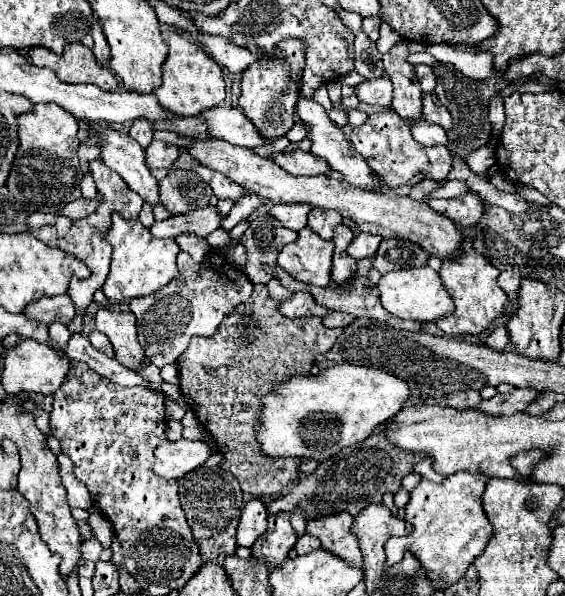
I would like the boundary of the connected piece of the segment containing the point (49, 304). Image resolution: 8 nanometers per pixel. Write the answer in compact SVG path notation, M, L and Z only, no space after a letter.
M62 294L56 298L40 298L36 302L30 302L26 314L30 318L36 318L46 324L50 324L54 320L68 324L76 316L76 308L72 304L72 298L68 294Z

